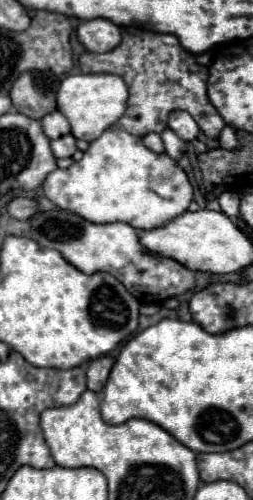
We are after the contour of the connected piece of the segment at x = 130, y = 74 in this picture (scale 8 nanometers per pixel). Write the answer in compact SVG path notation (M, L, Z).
M123 27L123 41L109 53L83 53L79 65L83 73L113 73L129 87L129 107L119 119L119 127L131 135L145 137L147 133L163 133L167 117L175 109L191 113L207 137L219 137L225 127L223 117L207 97L207 67L195 61L195 55L185 51L175 35L145 31L139 27Z

